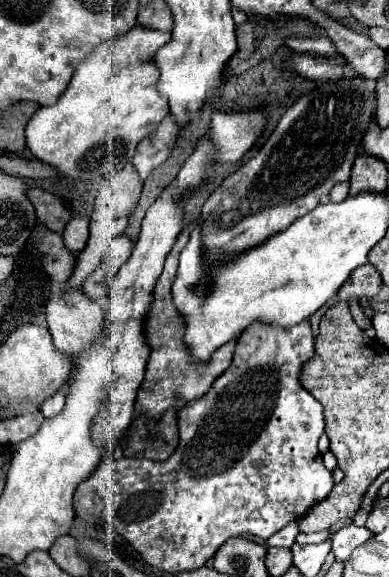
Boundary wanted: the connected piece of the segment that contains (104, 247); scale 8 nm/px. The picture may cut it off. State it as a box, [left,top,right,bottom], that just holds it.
[66,163,142,289]

